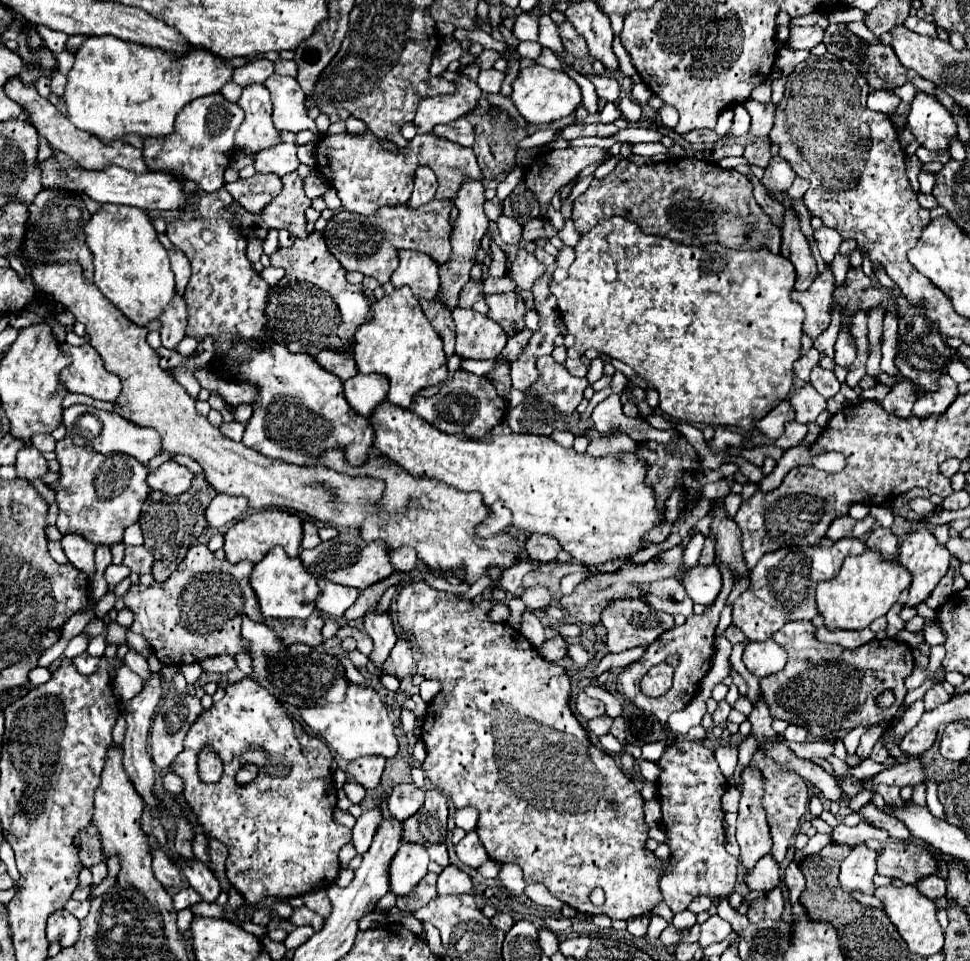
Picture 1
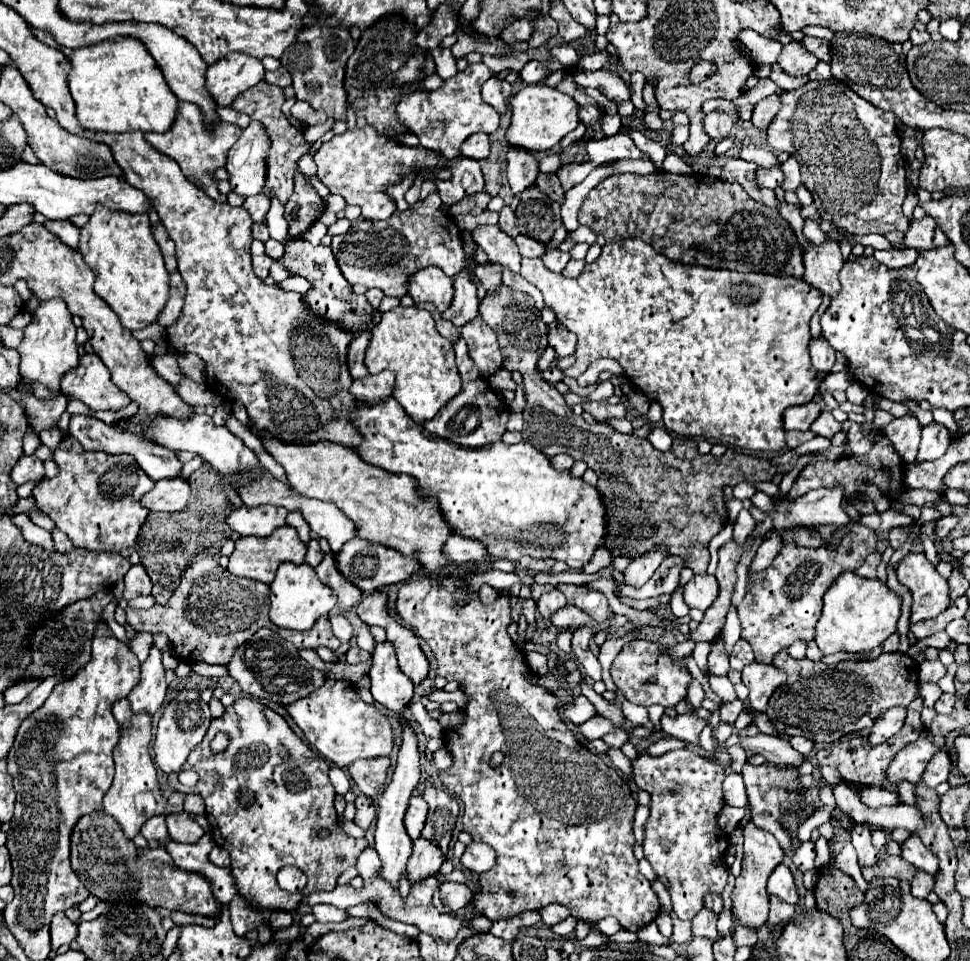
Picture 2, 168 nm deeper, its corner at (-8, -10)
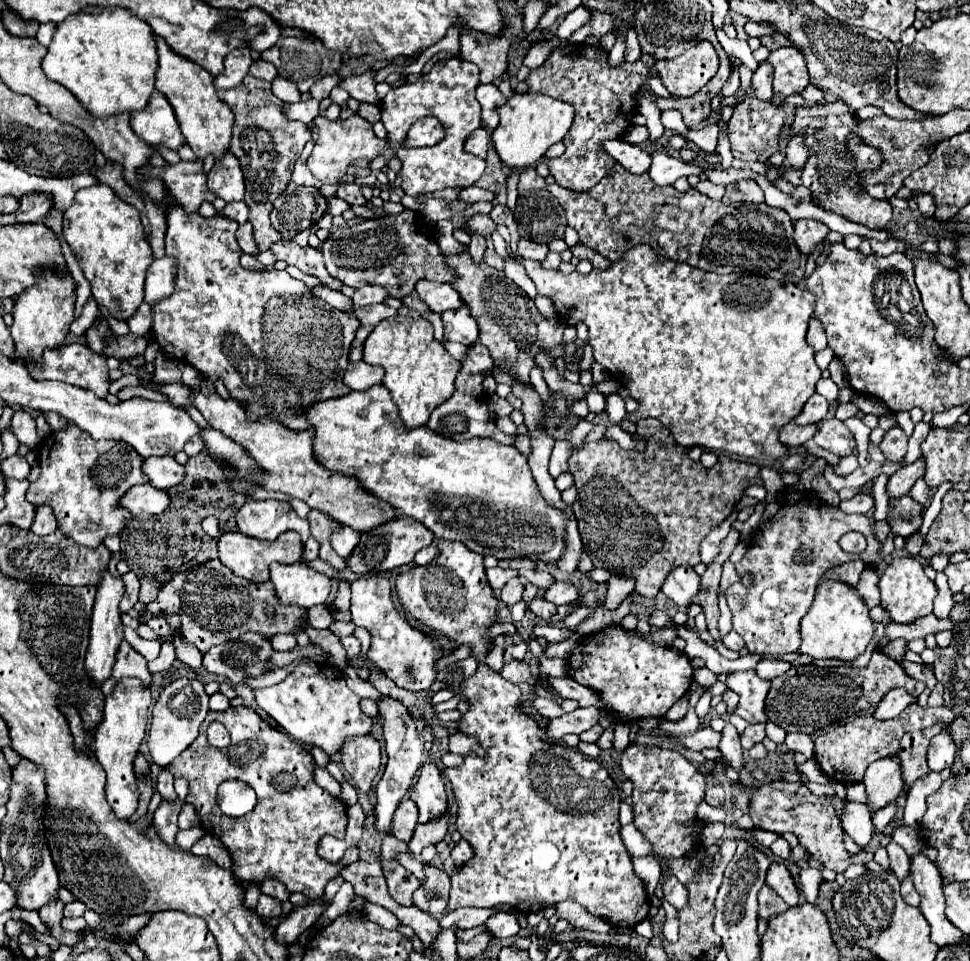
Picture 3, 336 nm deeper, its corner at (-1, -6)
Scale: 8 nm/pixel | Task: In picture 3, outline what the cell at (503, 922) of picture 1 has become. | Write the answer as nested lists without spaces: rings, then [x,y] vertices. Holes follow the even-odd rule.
[[[503,909],[495,911],[495,913],[487,919],[485,927],[487,927],[489,933],[491,933],[493,937],[497,937],[497,939],[515,937],[515,935],[519,933],[519,929],[521,929],[521,927],[519,927],[519,919],[517,919],[511,911],[503,911]]]

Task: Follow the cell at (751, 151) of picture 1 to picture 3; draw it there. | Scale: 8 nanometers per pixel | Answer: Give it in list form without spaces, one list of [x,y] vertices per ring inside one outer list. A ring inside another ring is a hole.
[[[743,179],[727,185],[723,203],[733,201],[751,201],[751,203],[763,203],[763,189],[753,179]]]

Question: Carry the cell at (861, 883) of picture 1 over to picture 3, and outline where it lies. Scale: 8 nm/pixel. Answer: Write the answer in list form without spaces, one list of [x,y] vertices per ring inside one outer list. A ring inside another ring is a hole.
[[[845,803],[843,805],[843,815],[841,815],[841,825],[845,833],[861,847],[865,849],[871,841],[873,835],[873,823],[871,823],[871,813],[867,805],[863,803]]]

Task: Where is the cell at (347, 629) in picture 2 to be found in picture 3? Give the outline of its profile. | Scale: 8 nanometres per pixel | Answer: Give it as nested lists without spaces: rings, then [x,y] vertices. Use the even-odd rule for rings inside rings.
[[[315,605],[313,609],[309,609],[309,625],[315,629],[329,629],[331,623],[335,619],[331,617],[327,605]]]

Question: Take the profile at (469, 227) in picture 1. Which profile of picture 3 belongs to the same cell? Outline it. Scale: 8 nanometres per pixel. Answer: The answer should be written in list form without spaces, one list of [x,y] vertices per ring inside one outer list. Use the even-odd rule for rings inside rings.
[[[463,303],[455,311],[443,311],[441,321],[445,327],[445,337],[449,341],[459,341],[463,345],[473,345],[477,341],[479,329],[475,319],[471,319],[471,313],[467,311],[467,303]]]

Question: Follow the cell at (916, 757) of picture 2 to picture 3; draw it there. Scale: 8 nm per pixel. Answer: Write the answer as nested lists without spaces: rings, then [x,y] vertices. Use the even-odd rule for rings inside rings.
[[[891,755],[891,759],[879,759],[871,763],[871,767],[867,767],[863,783],[867,787],[873,811],[897,801],[897,797],[903,793],[899,755]]]

